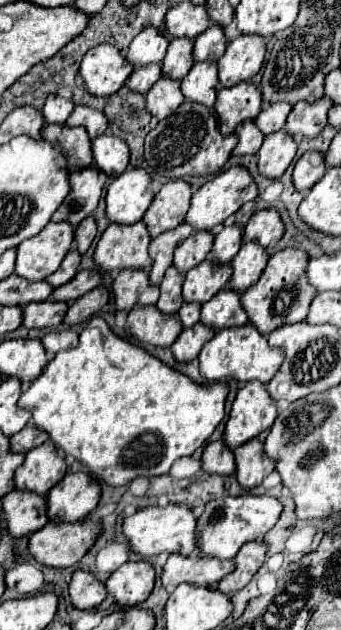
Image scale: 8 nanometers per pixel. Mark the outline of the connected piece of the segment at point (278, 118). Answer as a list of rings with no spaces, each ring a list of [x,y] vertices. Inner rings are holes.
[[[275,103],[275,105],[263,107],[263,111],[257,115],[257,119],[253,123],[257,125],[257,129],[263,135],[271,135],[271,133],[283,129],[289,111],[291,111],[289,103]]]

